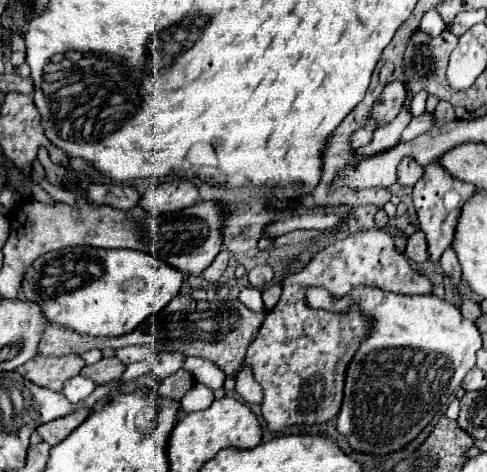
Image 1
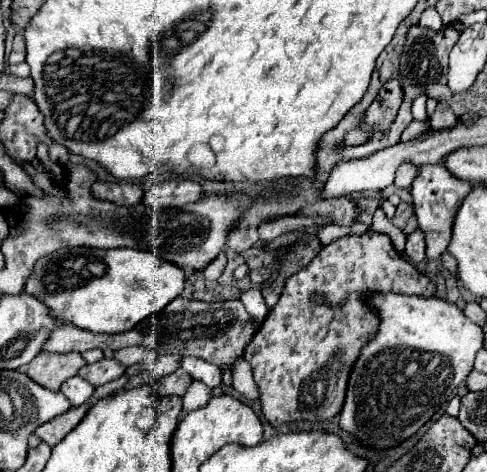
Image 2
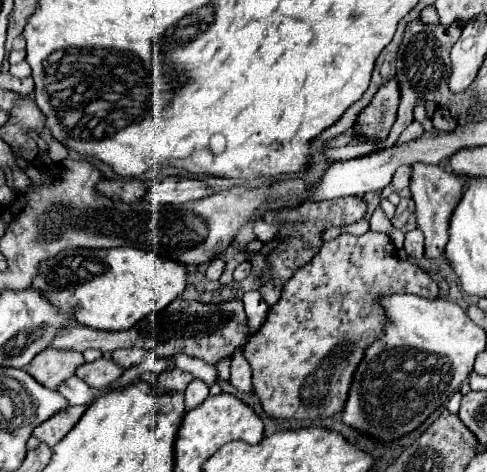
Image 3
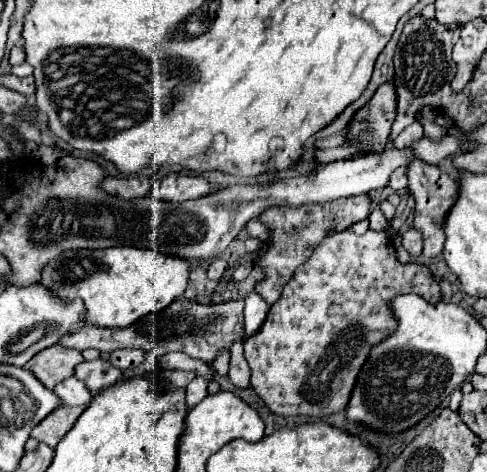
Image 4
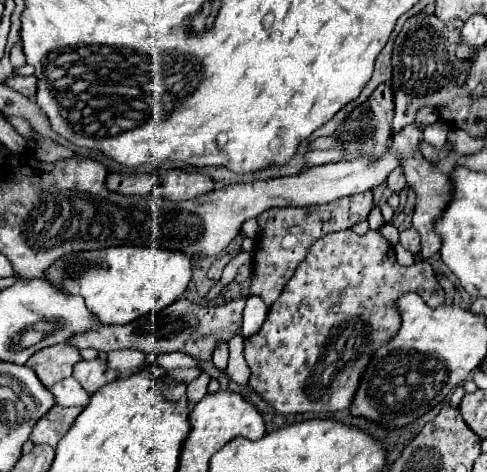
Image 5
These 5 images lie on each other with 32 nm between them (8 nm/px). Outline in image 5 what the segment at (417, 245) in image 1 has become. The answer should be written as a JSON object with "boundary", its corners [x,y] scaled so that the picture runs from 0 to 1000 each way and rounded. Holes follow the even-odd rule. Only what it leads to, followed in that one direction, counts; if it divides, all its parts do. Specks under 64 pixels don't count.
{"boundary":[[[838,483],[830,492],[821,492],[821,517],[846,534],[850,542],[862,538],[862,496],[850,487],[850,483]]]}

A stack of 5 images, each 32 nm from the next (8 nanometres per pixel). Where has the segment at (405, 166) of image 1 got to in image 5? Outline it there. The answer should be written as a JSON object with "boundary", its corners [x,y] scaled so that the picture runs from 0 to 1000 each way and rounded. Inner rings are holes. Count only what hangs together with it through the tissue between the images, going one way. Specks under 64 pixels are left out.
{"boundary":[[[813,356],[813,360],[797,373],[793,394],[797,394],[805,407],[821,407],[821,403],[834,394],[834,381],[830,381],[830,364],[825,364],[825,356]]]}

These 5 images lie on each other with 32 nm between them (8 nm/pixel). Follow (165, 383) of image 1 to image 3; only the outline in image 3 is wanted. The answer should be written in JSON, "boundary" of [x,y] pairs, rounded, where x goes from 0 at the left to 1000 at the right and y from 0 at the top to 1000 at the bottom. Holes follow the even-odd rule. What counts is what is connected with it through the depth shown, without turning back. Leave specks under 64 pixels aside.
{"boundary":[[[366,780],[353,788],[341,788],[329,797],[329,831],[378,831],[382,818],[394,809],[398,801],[386,788],[370,788]]]}

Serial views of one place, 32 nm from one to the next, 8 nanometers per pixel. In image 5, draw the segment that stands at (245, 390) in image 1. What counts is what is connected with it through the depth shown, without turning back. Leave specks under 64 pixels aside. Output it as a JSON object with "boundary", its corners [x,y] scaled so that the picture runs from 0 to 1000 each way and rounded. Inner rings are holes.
{"boundary":[[[480,712],[472,725],[472,763],[468,763],[468,797],[476,809],[505,818],[509,801],[513,801],[513,780],[497,754],[497,737],[501,737],[501,716],[497,712]]]}

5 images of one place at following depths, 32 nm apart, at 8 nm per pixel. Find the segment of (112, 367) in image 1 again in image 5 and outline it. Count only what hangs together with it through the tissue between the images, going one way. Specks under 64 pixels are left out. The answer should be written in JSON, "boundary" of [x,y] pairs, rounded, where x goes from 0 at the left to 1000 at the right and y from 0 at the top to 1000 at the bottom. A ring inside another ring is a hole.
{"boundary":[[[205,758],[185,763],[185,767],[168,763],[168,767],[160,767],[160,771],[152,775],[152,801],[156,801],[156,805],[172,818],[172,826],[185,831],[185,835],[193,835],[201,822],[226,814],[226,809],[238,805],[242,797],[246,797],[246,788],[222,780],[222,771],[218,771],[214,763],[205,763]]]}

